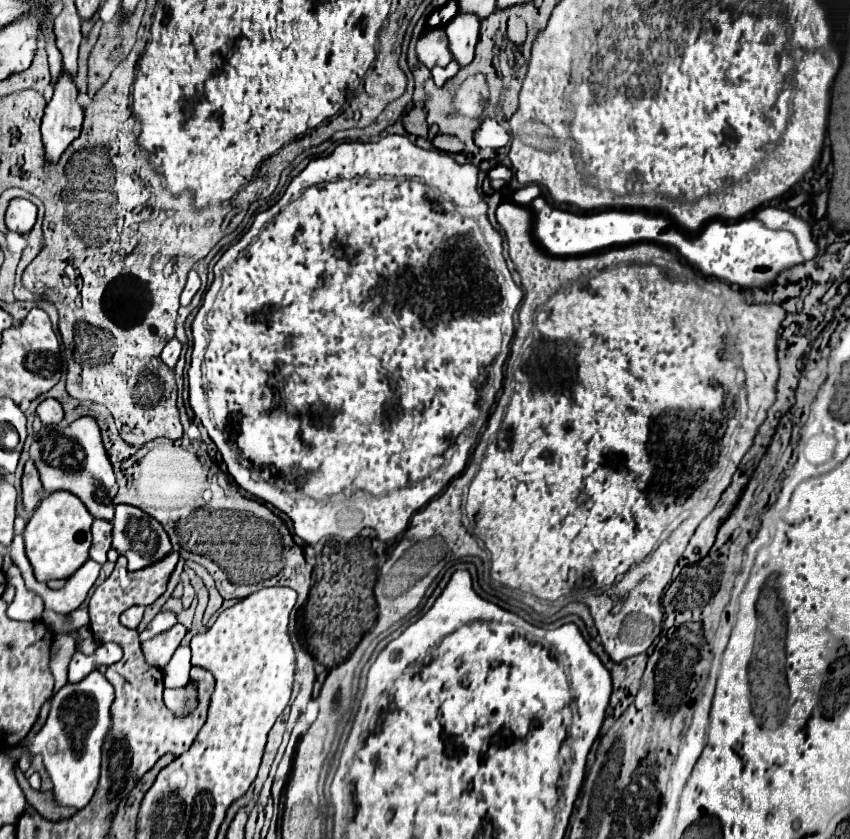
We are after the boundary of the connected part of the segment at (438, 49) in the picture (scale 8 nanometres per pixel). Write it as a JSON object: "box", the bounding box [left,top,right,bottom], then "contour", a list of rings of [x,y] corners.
{"box":[416,28,450,70],"contour":[[[434,28],[426,32],[420,44],[416,44],[416,56],[418,62],[430,70],[434,64],[446,66],[450,62],[450,56],[448,56],[448,40],[444,40],[444,28]]]}

